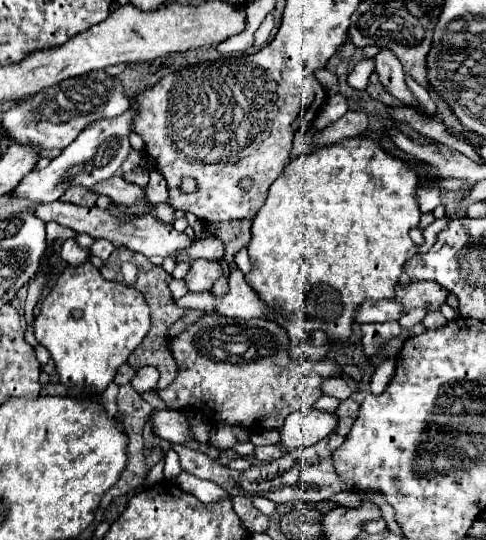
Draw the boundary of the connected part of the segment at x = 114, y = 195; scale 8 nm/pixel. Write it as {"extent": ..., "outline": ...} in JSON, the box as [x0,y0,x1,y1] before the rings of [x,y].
{"extent":[93,175,147,205],"outline":[[[121,175],[111,177],[111,181],[101,181],[93,185],[99,195],[109,195],[119,205],[139,205],[147,201],[147,187],[127,183]]]}

